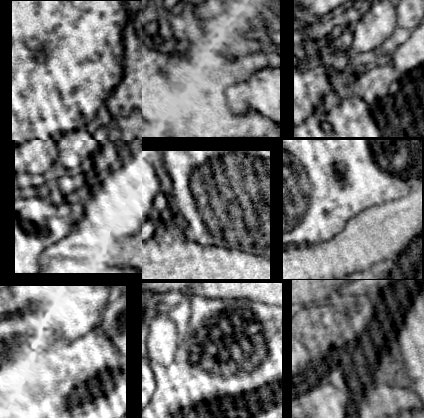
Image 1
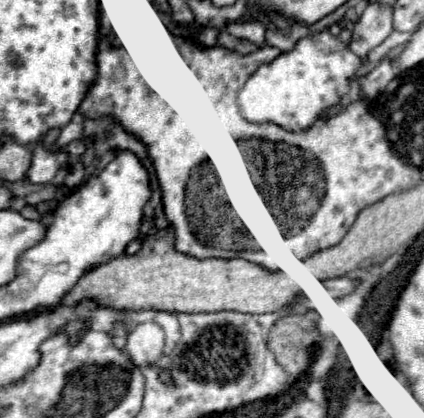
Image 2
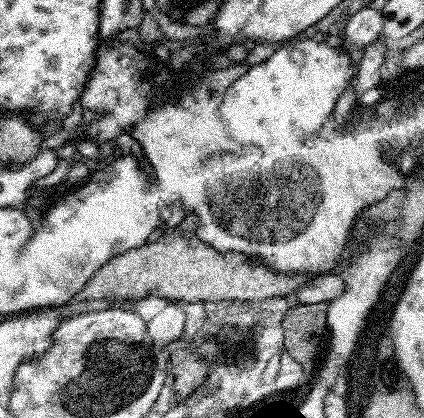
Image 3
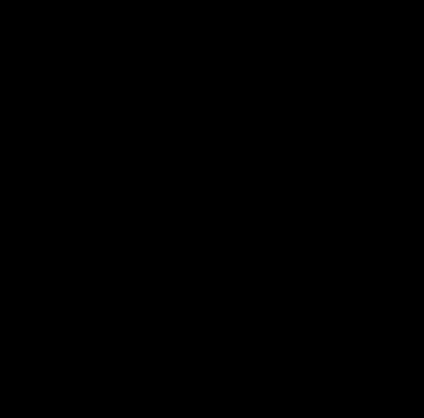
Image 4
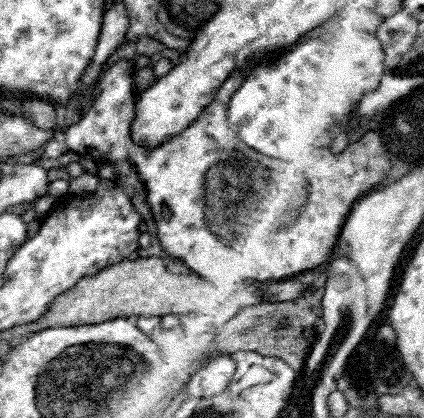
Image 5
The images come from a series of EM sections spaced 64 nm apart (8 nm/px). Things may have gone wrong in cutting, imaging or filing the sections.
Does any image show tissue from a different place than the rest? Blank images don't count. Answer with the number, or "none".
none

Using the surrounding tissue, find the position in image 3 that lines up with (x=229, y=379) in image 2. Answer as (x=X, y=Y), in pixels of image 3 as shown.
(x=247, y=369)

